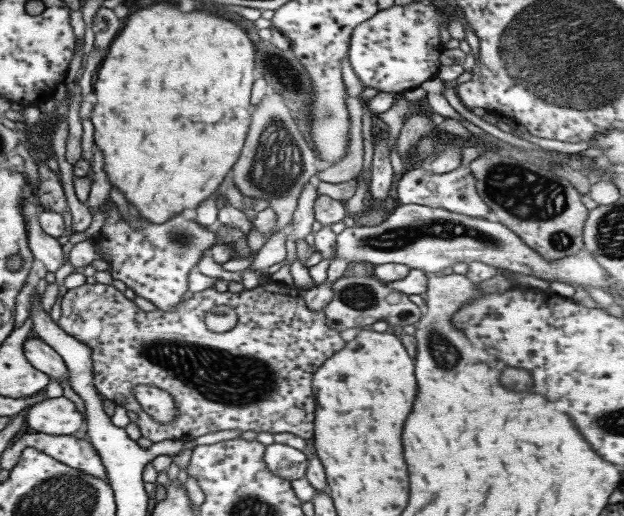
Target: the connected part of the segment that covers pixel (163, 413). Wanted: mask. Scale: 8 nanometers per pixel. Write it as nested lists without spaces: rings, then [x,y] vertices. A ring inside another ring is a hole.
[[[137,384],[132,389],[132,398],[144,413],[151,416],[160,425],[171,423],[177,417],[176,403],[170,394],[156,387]]]

